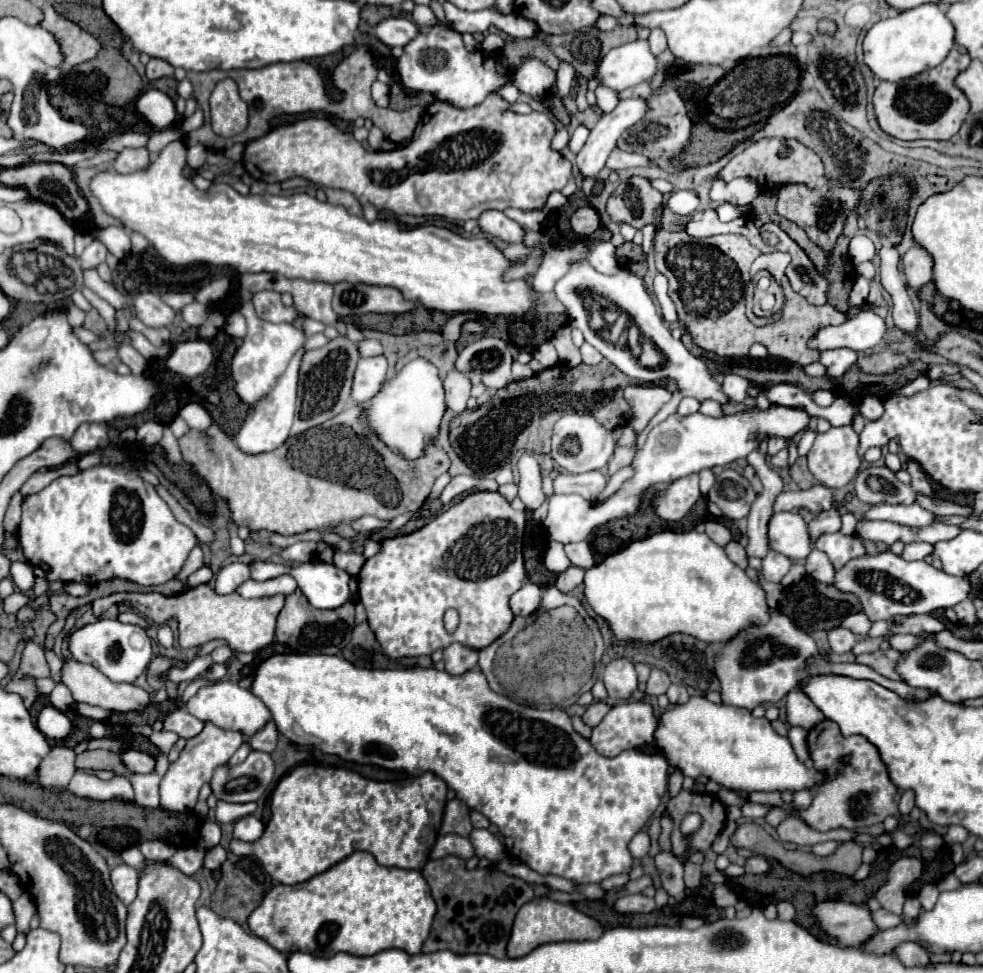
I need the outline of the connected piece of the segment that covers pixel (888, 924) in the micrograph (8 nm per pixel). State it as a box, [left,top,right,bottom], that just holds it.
[870,908,902,928]

